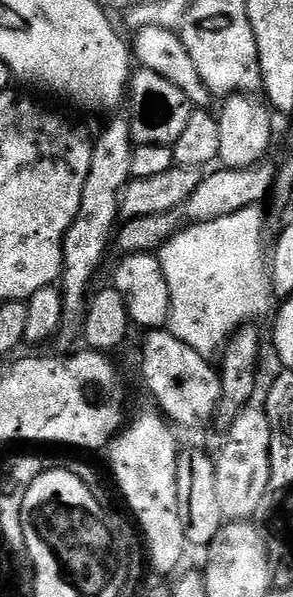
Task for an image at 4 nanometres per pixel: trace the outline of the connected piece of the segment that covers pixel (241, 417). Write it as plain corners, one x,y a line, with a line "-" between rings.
247,407
239,413
236,420
225,430
226,442
222,450
216,456
214,474
216,475
216,503
220,503
220,511
227,522
246,521
250,516
257,514
262,508
264,491
268,491
268,479
270,478
270,444
272,443
272,431
270,420
265,408

